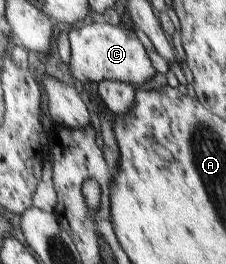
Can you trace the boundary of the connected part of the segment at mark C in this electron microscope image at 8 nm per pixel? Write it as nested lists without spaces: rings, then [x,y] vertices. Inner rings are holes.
[[[89,20],[67,30],[71,43],[69,70],[75,79],[82,83],[118,80],[138,88],[157,73],[149,52],[146,52],[138,36],[126,28],[120,28],[120,25],[112,26],[103,20]]]

